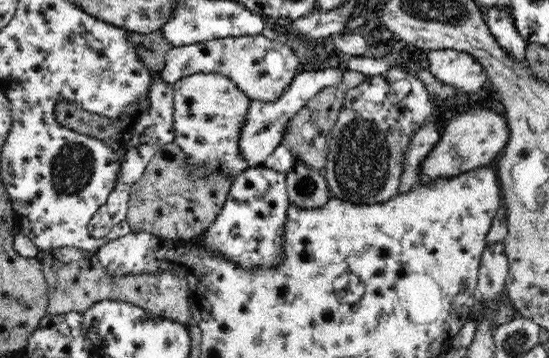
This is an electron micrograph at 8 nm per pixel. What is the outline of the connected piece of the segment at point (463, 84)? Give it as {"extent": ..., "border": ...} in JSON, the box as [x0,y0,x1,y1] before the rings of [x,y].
{"extent":[427,49,487,93],"border":[[[455,49],[431,50],[427,55],[427,63],[435,79],[457,88],[459,93],[475,93],[487,81],[483,66],[467,52]]]}

